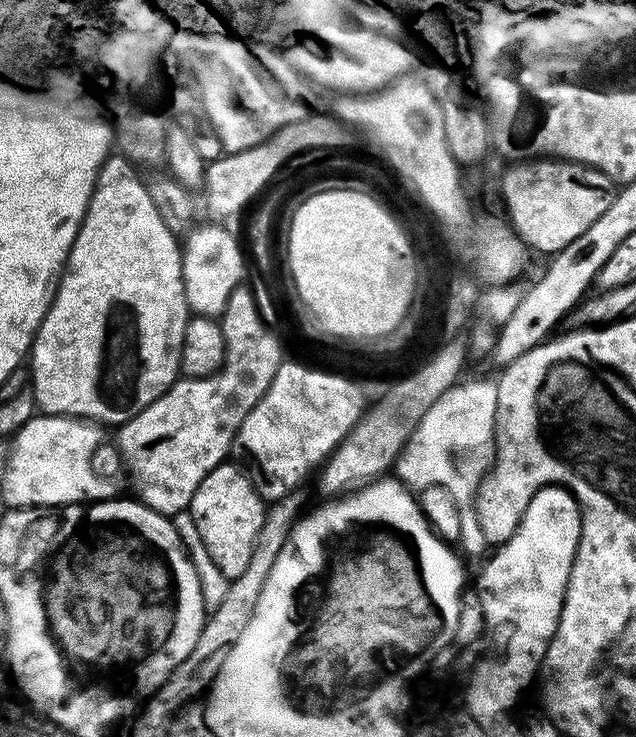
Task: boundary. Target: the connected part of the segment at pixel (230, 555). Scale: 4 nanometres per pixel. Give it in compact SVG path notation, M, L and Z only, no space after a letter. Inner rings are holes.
M225 462L210 470L206 478L202 478L198 490L194 490L194 498L186 509L194 518L194 526L198 526L198 534L214 566L222 570L229 582L239 581L246 574L246 566L264 526L266 511L266 502L261 498L253 477L241 468L235 468L232 462Z

